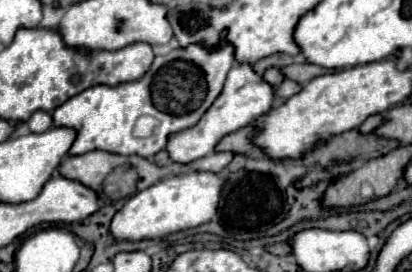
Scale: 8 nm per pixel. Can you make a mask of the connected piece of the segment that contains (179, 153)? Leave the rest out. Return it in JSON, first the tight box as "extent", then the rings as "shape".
{"extent":[166,63,276,163],"shape":[[[236,63],[228,73],[220,99],[216,99],[216,103],[208,109],[208,115],[204,115],[204,119],[200,119],[196,127],[180,131],[180,135],[172,135],[172,139],[168,139],[166,149],[170,153],[170,159],[178,163],[190,163],[214,153],[214,147],[220,143],[220,139],[268,115],[270,109],[274,107],[274,101],[276,101],[276,87],[264,81],[264,77],[256,73],[250,63]]]}

